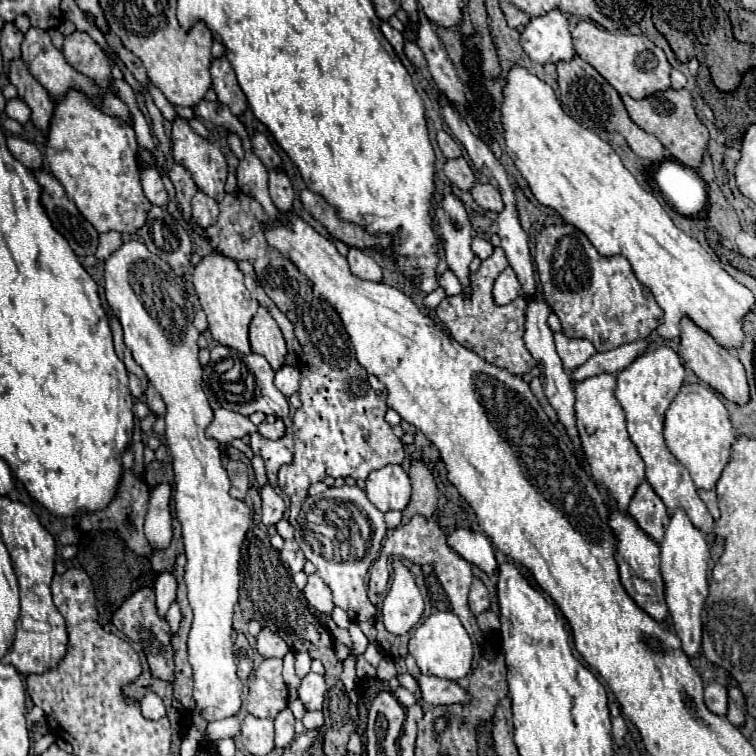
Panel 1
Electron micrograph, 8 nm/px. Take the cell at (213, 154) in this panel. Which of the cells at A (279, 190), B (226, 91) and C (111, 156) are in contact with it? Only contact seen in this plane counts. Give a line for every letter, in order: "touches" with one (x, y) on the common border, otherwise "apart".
A: apart
B: apart
C: apart

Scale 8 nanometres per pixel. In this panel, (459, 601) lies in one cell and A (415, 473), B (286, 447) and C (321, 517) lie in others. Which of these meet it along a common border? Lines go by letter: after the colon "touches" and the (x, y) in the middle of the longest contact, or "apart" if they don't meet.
A: touches (420, 515)
B: apart
C: touches (374, 560)

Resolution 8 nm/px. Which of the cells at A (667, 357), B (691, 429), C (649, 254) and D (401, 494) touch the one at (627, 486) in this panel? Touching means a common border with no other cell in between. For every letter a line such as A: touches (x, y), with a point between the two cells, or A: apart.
A: touches (626, 428)
B: apart
C: touches (595, 375)
D: apart

